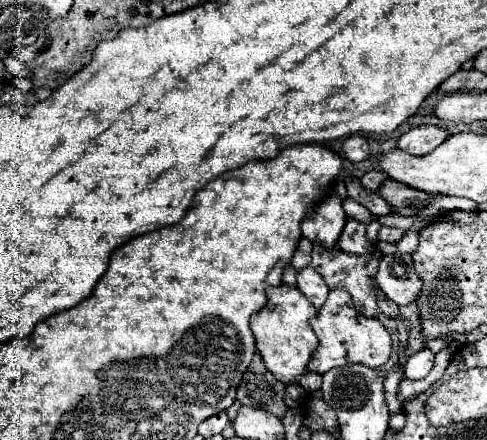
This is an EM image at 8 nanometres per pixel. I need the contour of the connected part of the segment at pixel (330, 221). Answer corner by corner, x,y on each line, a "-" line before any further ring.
331,193
331,197
325,199
319,207
315,207
315,213
303,221
301,231
303,231
303,237
309,239
311,243
331,249
339,241
345,221
347,221
347,215
341,207
341,201
337,199
337,195

